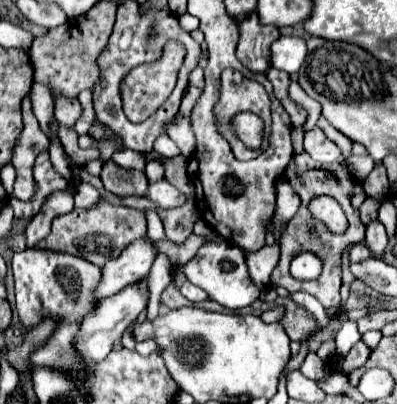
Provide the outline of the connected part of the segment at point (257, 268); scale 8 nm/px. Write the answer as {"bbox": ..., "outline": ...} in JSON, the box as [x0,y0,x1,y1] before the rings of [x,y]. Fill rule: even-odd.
{"bbox":[246,239,280,289],"outline":[[[276,239],[274,245],[264,245],[256,253],[246,253],[250,277],[252,281],[256,281],[256,285],[260,285],[260,289],[268,287],[268,277],[272,269],[278,265],[278,259],[280,259],[280,239]]]}

